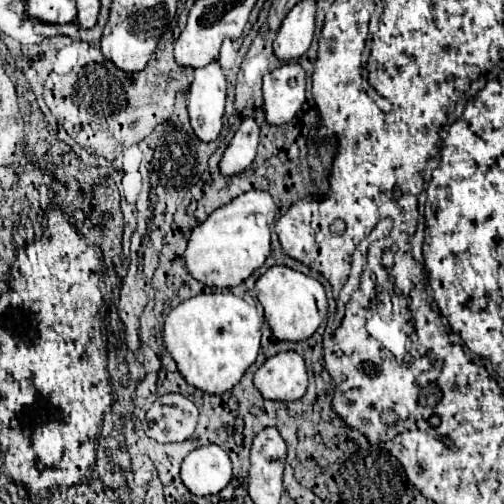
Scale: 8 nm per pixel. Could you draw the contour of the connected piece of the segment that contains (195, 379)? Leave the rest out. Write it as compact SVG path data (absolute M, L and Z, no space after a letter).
M231 291L201 293L177 305L165 317L163 341L179 373L189 385L211 395L225 393L241 381L247 367L253 365L259 355L259 339L261 319L257 309Z

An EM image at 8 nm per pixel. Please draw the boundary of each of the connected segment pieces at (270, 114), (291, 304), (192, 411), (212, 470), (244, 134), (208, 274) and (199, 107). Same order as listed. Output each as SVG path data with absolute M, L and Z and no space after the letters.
M289 61L263 77L263 109L271 125L289 123L305 103L305 69Z
M275 265L265 275L261 275L255 283L255 295L263 305L265 321L277 339L303 341L317 331L323 317L327 315L327 297L323 285L317 279L289 267Z
M181 393L161 395L147 411L145 433L159 443L185 441L195 431L197 415L195 403Z
M219 445L197 447L183 459L181 479L195 495L219 493L231 481L231 459Z
M245 117L235 131L227 151L223 153L221 159L221 173L223 175L237 175L245 171L255 155L257 155L257 145L259 145L259 125L253 117Z
M249 191L231 203L213 211L205 223L193 229L185 261L187 271L209 287L235 287L259 269L271 253L271 223L277 217L277 205L267 191Z
M217 61L195 69L187 109L191 127L203 143L211 143L221 135L225 115L225 77Z

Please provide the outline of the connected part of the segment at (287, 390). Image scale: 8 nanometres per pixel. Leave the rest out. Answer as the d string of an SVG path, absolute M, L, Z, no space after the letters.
M283 351L269 357L255 373L255 387L265 399L301 399L307 389L307 369L303 357L295 351Z

